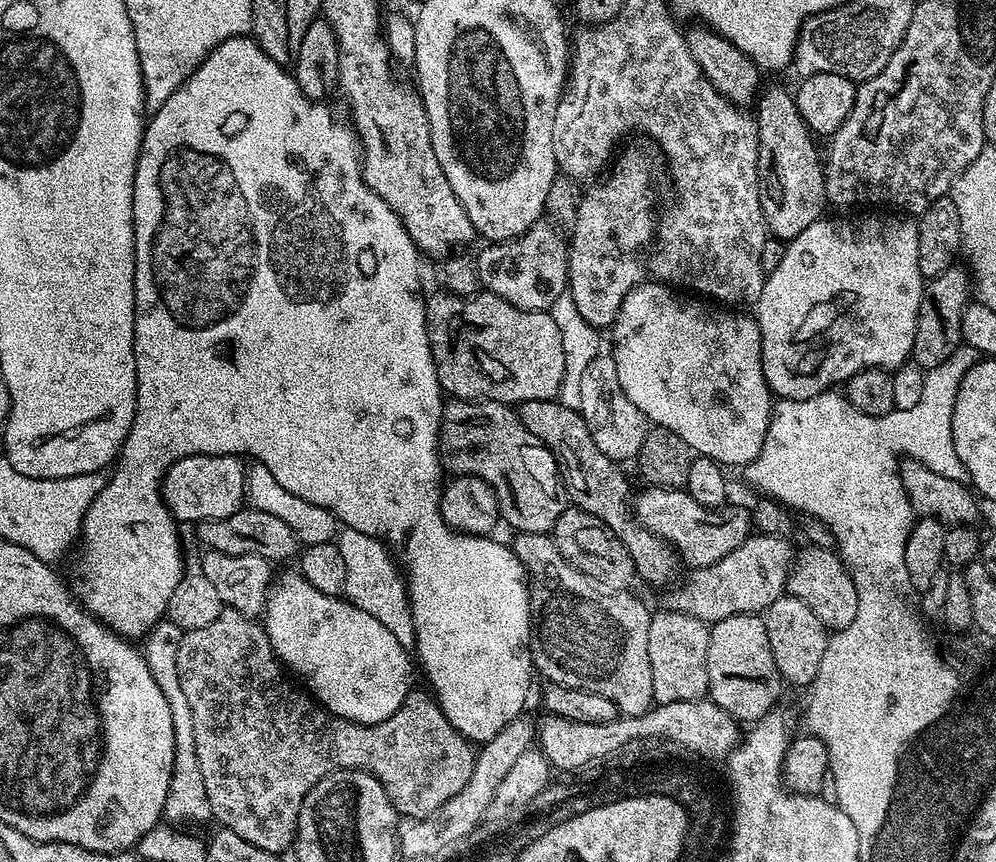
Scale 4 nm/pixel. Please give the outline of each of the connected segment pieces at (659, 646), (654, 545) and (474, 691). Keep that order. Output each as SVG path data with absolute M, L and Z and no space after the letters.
M660 610L652 616L652 699L656 704L699 700L708 696L709 631L709 625L690 614Z
M559 399L527 400L518 406L518 415L522 426L526 426L526 430L530 430L530 434L534 434L534 438L538 438L554 454L566 481L566 492L571 503L586 514L594 514L594 518L614 530L622 546L626 546L636 567L637 577L648 584L662 584L672 579L675 581L676 560L678 564L676 549L634 519L630 492L628 496L628 480L620 469L623 467L602 454L602 450L598 450L598 442L594 442L594 434L590 434L579 411L570 406L562 406Z
M242 35L230 38L216 47L197 66L194 74L190 74L190 78L184 85L178 90L174 90L174 94L170 94L170 98L166 98L166 102L162 102L162 106L158 111L151 113L144 129L144 141L140 144L140 157L136 163L134 214L132 215L134 230L136 231L136 273L134 274L134 286L136 287L136 317L134 318L136 413L134 414L134 422L128 431L128 436L124 439L124 446L120 449L118 463L115 465L116 470L113 472L112 477L109 475L105 479L104 488L94 498L94 502L90 502L90 506L84 515L79 535L82 544L84 540L84 549L80 552L81 576L80 580L71 581L70 587L80 603L84 605L84 611L91 612L100 623L112 629L116 635L125 638L136 638L132 636L146 637L157 623L165 619L170 594L174 594L174 586L178 586L178 582L186 574L184 556L180 553L180 532L176 529L178 521L172 515L172 511L168 509L168 505L164 503L164 475L168 473L170 466L174 466L174 462L178 462L187 456L197 456L198 454L240 456L245 454L244 452L249 452L253 456L251 459L257 464L266 466L266 470L270 470L270 474L274 474L274 478L278 478L278 483L286 486L286 490L290 490L290 494L298 494L298 498L302 498L306 502L314 502L314 506L322 506L322 510L330 510L330 514L334 514L337 521L344 528L353 528L362 534L382 538L384 543L388 545L389 549L394 553L395 559L402 565L402 572L406 577L408 600L412 604L412 621L414 622L414 634L416 635L414 656L418 664L418 659L420 659L420 664L424 667L424 676L428 679L429 684L427 687L434 693L434 699L441 710L444 711L444 717L464 735L465 740L469 742L485 742L494 738L504 727L520 716L518 714L523 710L524 703L528 700L528 687L532 684L532 672L534 676L534 613L532 611L532 597L528 595L526 569L507 543L499 544L496 540L488 540L492 538L484 534L469 534L459 531L445 522L444 516L440 512L442 503L442 479L440 480L440 476L442 477L442 465L439 450L440 423L442 422L446 396L440 386L438 370L434 366L434 358L428 341L428 313L426 311L425 297L423 295L420 297L420 264L416 261L418 249L416 243L410 238L410 234L402 226L400 219L390 210L390 206L386 206L386 202L382 202L382 198L378 198L378 194L374 194L374 190L370 190L370 186L366 186L362 175L362 153L356 133L345 121L344 125L342 121L335 120L332 117L331 110L327 108L328 106L327 103L314 102L310 98L306 98L306 94L302 94L302 90L298 86L295 75L285 65L274 62L274 58L266 55L255 39Z

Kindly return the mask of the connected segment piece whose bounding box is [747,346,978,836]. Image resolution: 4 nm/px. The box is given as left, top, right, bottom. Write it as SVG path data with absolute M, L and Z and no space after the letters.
M967 346L953 347L951 354L938 366L927 369L924 374L924 385L922 386L922 398L908 412L897 412L895 410L886 413L885 416L871 416L863 413L862 410L856 409L847 400L844 394L836 390L829 390L818 394L814 398L805 400L780 400L775 405L772 421L768 424L766 438L762 442L762 450L758 458L747 469L748 480L752 484L757 484L761 488L765 497L773 500L779 500L785 508L795 510L797 513L805 512L808 516L813 516L816 520L821 520L830 531L836 535L836 540L840 543L838 555L852 573L852 581L858 590L858 614L850 626L842 630L832 632L828 637L826 654L822 654L822 666L818 670L816 679L810 685L812 693L808 696L808 705L804 708L804 724L807 735L817 736L818 739L826 746L828 751L828 766L830 769L830 788L836 791L834 797L835 803L854 822L860 836L868 836L868 832L876 832L876 824L880 824L880 816L884 816L884 804L888 804L888 792L892 789L892 772L896 772L896 752L900 752L900 744L916 732L916 728L921 728L923 724L928 724L932 716L940 716L944 712L944 704L948 704L948 696L952 696L952 688L956 688L956 680L952 680L952 672L940 664L941 649L936 649L932 645L932 640L928 637L928 632L924 629L924 624L920 621L920 616L911 608L910 605L904 604L904 588L909 587L908 574L906 568L906 546L910 538L911 530L914 523L914 505L908 498L904 489L903 482L900 480L898 471L898 458L905 454L907 459L919 460L930 471L934 471L943 478L954 479L959 481L968 480L968 471L966 466L962 466L962 458L958 458L958 450L954 450L954 430L952 429L952 415L954 414L954 402L958 398L958 390L966 370L974 366L978 359L977 352Z

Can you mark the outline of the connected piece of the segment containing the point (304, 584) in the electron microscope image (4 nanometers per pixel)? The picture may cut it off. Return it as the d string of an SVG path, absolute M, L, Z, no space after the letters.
M299 571L284 572L275 577L274 583L268 594L268 601L264 607L264 615L262 617L262 627L265 634L268 635L268 641L272 643L272 650L276 654L277 660L289 673L297 672L304 679L303 687L323 707L327 708L334 716L341 716L343 720L353 720L356 724L377 724L386 718L390 718L398 710L398 706L402 706L402 702L407 698L412 684L412 664L409 649L402 647L398 642L398 638L394 638L394 634L390 634L390 630L386 630L386 626L382 626L382 622L378 622L378 618L370 618L370 614L366 614L366 610L362 610L358 606L354 606L351 600L338 596L324 594L322 590L312 586Z

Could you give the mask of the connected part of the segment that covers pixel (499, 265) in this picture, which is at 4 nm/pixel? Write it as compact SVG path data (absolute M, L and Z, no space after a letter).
M537 222L515 240L484 246L474 256L479 287L527 312L549 311L568 287L568 244L555 231L560 233L551 223Z

